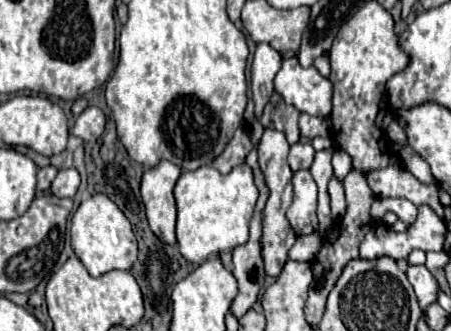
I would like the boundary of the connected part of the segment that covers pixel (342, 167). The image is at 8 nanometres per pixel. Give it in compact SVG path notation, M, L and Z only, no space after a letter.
M335 147L333 151L333 171L335 171L335 177L337 179L343 179L351 169L353 169L353 163L351 163L351 155L345 153L343 149Z

